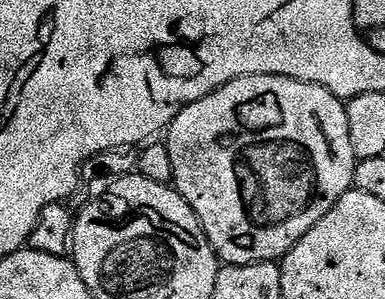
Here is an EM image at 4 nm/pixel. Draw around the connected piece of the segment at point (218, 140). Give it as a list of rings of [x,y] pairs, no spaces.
[[[247,75],[241,79],[235,79],[222,85],[214,93],[202,97],[202,101],[194,101],[194,105],[183,107],[176,120],[168,126],[166,138],[168,138],[166,146],[170,155],[170,163],[173,165],[171,182],[177,193],[190,205],[190,209],[194,209],[210,245],[216,251],[217,260],[229,267],[274,263],[283,260],[289,249],[307,231],[314,229],[314,225],[318,225],[318,221],[322,221],[322,217],[326,217],[326,213],[334,209],[334,205],[347,191],[353,190],[352,182],[357,157],[354,153],[354,145],[350,145],[348,108],[345,100],[313,83],[303,83],[297,79],[277,75]]]

